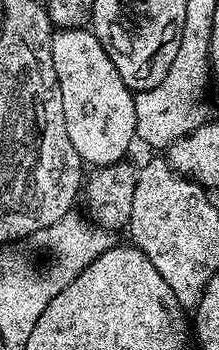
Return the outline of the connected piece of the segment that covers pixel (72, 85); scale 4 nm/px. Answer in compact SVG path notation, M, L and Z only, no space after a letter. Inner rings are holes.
M60 28L51 37L51 53L53 54L53 70L57 70L57 82L61 86L61 110L65 110L65 130L69 130L69 142L73 142L73 150L77 150L77 154L83 159L84 165L102 166L104 164L117 164L124 159L123 156L131 148L131 143L136 143L137 137L135 127L137 126L137 114L135 113L135 93L130 92L125 86L125 82L121 82L121 74L117 74L117 66L113 66L113 62L109 58L109 54L105 54L105 50L101 46L101 42L95 36L95 33L87 28Z

